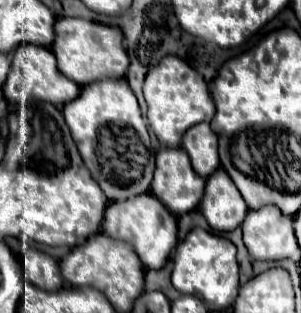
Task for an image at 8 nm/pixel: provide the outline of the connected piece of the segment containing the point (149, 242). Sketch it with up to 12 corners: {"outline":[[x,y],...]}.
{"outline":[[153,195],[111,203],[103,231],[161,269],[177,243],[175,215]]}

